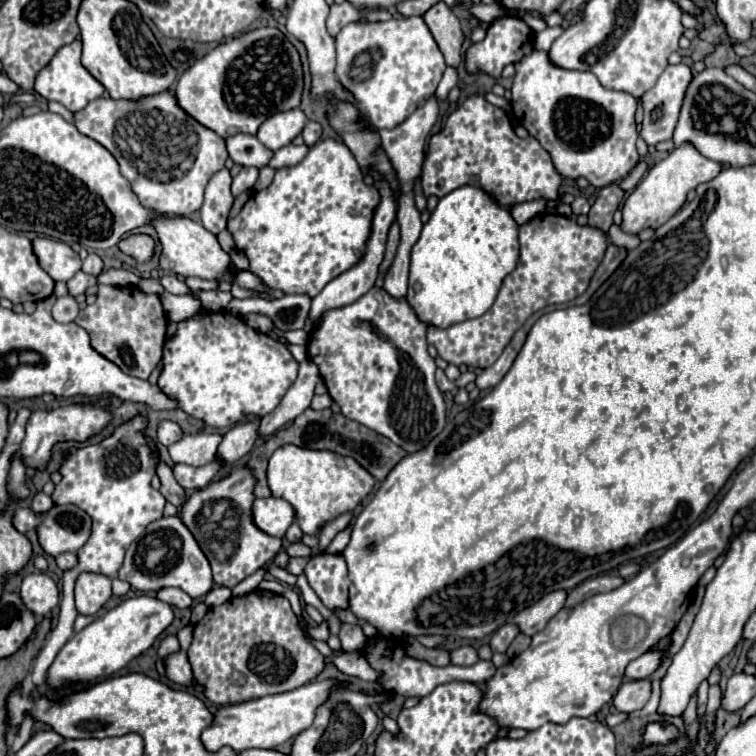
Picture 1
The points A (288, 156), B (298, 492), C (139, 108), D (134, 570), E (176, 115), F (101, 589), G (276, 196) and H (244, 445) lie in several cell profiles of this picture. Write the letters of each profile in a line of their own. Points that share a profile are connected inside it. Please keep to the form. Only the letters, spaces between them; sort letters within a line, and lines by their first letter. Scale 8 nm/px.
A
B
C E
D
F
G
H

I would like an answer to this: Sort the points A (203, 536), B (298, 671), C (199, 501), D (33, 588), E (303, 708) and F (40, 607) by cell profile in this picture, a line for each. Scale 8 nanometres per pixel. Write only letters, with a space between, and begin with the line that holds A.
A C
B
D F
E

